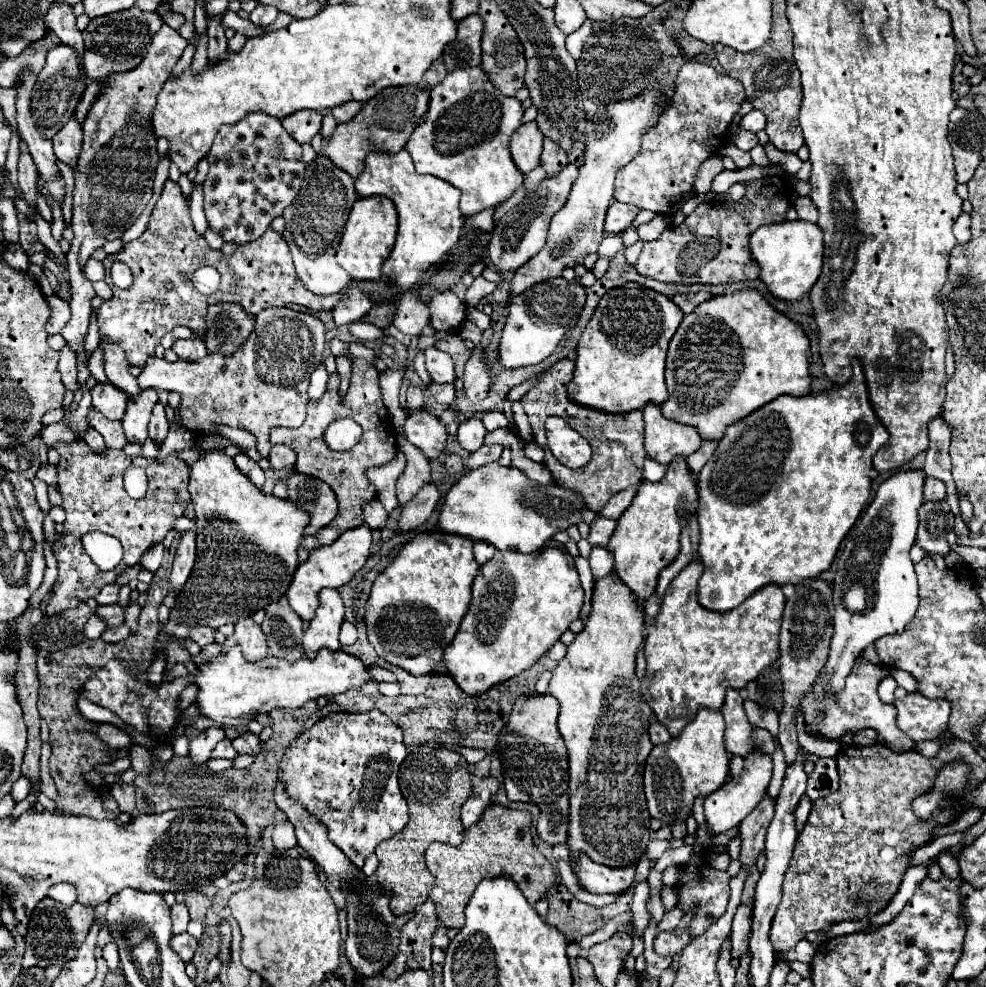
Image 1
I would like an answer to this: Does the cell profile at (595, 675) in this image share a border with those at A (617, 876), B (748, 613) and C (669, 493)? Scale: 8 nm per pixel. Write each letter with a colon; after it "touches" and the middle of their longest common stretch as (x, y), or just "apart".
A: touches (601, 864)
B: touches (645, 700)
C: touches (626, 587)

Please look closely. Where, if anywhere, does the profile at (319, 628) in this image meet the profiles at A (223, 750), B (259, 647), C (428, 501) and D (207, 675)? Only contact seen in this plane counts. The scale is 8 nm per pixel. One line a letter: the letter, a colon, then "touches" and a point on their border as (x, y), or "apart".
A: apart
B: apart
C: apart
D: touches (320, 650)

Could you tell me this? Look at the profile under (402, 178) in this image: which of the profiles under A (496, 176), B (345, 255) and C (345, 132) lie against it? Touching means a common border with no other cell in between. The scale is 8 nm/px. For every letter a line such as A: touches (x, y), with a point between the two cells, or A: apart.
A: touches (439, 178)
B: touches (397, 225)
C: touches (377, 151)

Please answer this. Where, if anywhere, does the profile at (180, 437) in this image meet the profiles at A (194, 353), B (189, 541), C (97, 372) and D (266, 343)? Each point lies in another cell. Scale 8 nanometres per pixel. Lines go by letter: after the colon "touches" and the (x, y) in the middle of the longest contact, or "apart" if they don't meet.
A: apart
B: apart
C: apart
D: touches (187, 429)

